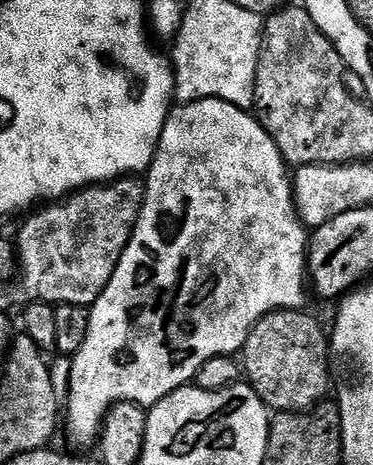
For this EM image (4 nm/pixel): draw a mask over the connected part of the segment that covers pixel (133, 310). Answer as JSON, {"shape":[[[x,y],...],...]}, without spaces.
{"shape":[[[209,99],[193,101],[191,104],[178,104],[171,107],[160,134],[158,149],[154,160],[144,176],[146,197],[140,210],[140,218],[134,227],[132,238],[100,298],[89,309],[90,321],[84,346],[69,361],[70,393],[64,396],[64,432],[78,444],[93,445],[102,434],[102,423],[113,404],[140,404],[153,406],[170,396],[177,388],[187,387],[197,377],[200,366],[213,356],[234,356],[241,353],[248,334],[254,324],[260,322],[269,312],[279,310],[302,310],[308,296],[308,277],[306,274],[306,249],[308,229],[298,217],[294,205],[294,182],[286,159],[280,154],[276,142],[264,130],[257,115],[245,108],[237,108],[226,101]]]}

